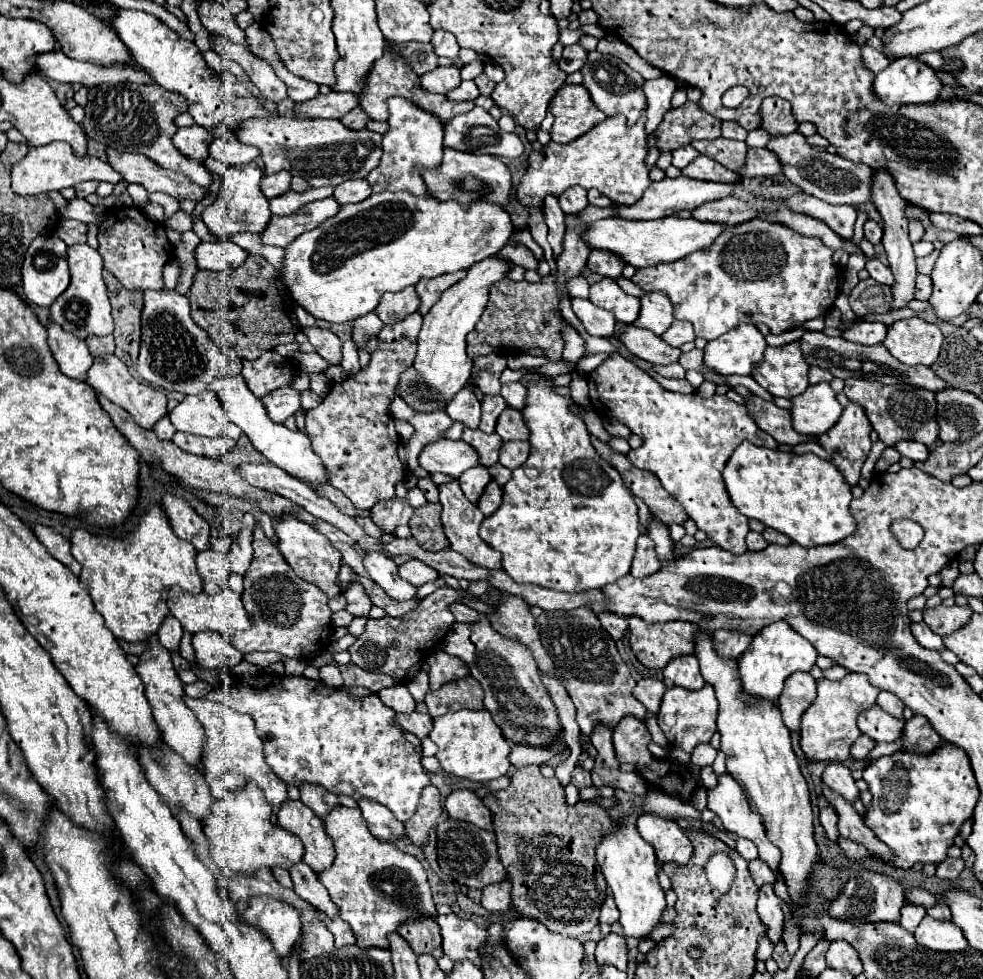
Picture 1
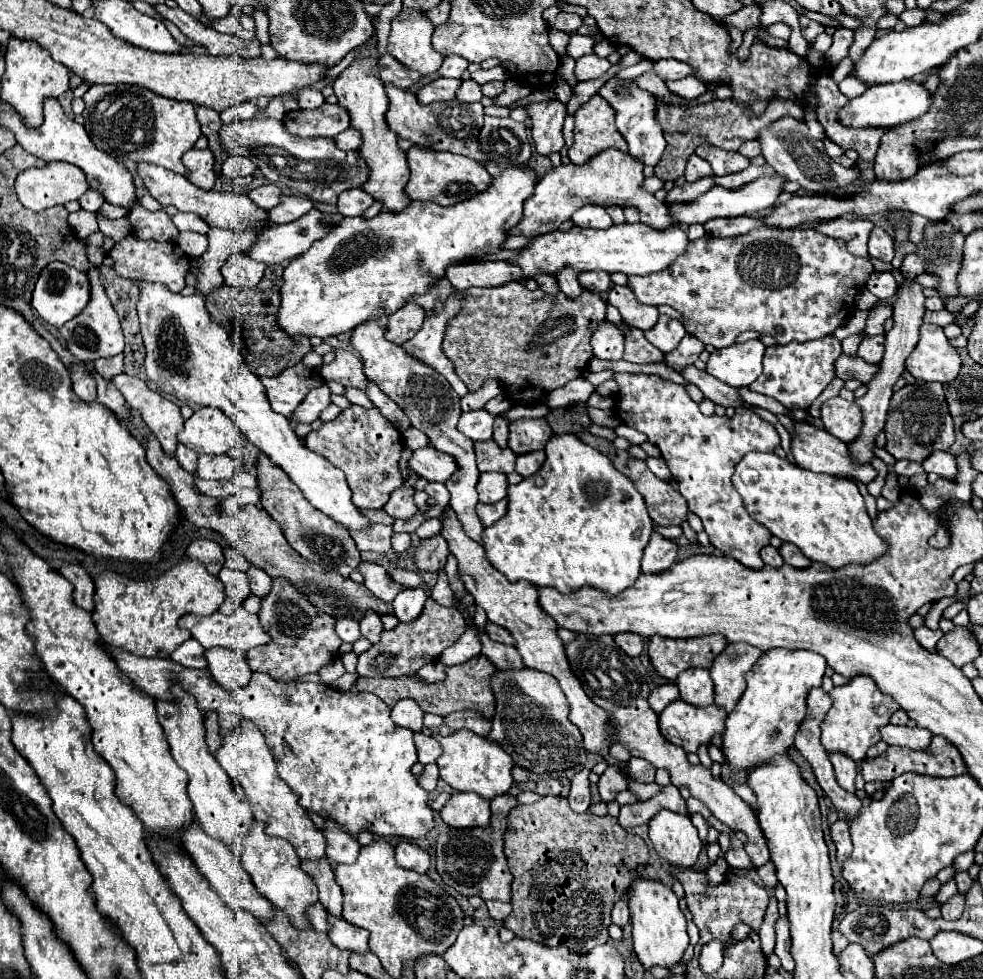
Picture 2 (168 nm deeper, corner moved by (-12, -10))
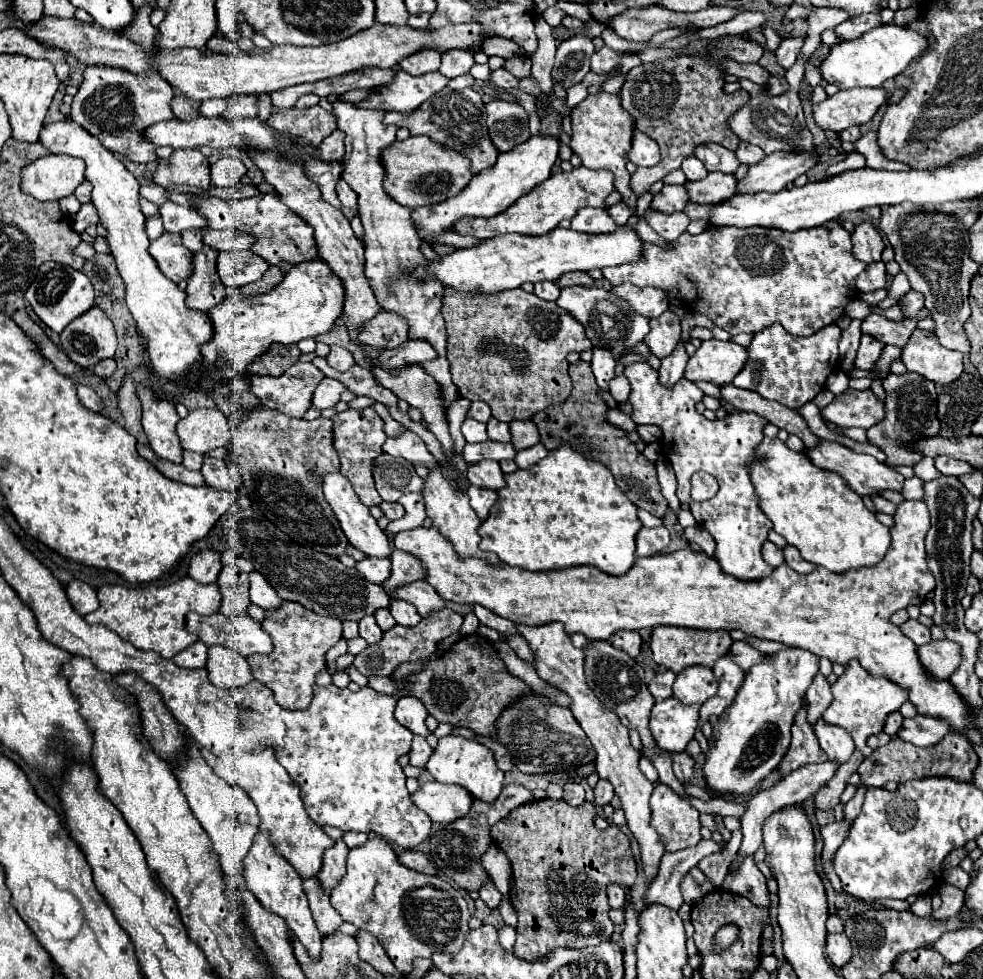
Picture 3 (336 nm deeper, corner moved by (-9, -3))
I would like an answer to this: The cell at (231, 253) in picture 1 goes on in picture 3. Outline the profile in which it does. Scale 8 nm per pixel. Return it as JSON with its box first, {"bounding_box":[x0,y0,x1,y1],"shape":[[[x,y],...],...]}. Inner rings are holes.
{"bounding_box":[218,250,268,288],"shape":[[[252,250],[218,254],[218,276],[226,286],[232,286],[232,288],[240,288],[260,280],[266,268],[268,264]]]}

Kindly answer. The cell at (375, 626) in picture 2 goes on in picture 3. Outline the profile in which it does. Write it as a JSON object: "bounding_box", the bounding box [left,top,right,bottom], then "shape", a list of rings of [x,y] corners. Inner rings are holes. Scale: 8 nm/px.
{"bounding_box":[358,616,382,644],"shape":[[[366,616],[366,618],[362,618],[358,624],[360,624],[360,636],[362,636],[368,644],[376,644],[376,642],[382,638],[382,630],[380,630],[380,626],[376,624],[376,618],[374,618],[374,616]]]}

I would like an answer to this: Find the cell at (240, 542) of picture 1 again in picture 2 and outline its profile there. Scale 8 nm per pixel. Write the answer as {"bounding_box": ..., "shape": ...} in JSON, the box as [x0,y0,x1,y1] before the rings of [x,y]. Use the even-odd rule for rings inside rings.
{"bounding_box":[247,567,271,599],"shape":[[[251,567],[247,571],[247,577],[249,577],[249,583],[251,583],[251,593],[253,595],[257,595],[261,599],[265,595],[269,595],[269,591],[271,591],[271,579],[269,579],[269,575],[265,575],[265,571],[261,571],[257,567]]]}

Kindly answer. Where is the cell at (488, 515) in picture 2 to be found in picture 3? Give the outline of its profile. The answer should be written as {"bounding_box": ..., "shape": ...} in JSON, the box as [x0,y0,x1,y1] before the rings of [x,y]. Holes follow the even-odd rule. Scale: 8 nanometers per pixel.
{"bounding_box":[468,486,498,520],"shape":[[[470,486],[470,488],[468,488],[468,498],[470,498],[470,506],[472,506],[472,510],[476,512],[476,516],[478,516],[480,520],[486,520],[490,508],[492,508],[494,502],[498,500],[498,494],[496,494],[494,490]]]}

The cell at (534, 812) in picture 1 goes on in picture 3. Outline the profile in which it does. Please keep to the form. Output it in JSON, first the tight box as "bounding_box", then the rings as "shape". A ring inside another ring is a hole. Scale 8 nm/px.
{"bounding_box":[490,800,636,960],"shape":[[[532,800],[528,804],[512,810],[504,820],[492,826],[490,834],[494,844],[506,852],[512,866],[512,886],[510,886],[510,902],[516,908],[518,924],[516,924],[516,944],[514,952],[524,960],[536,960],[546,956],[558,946],[566,948],[586,948],[598,946],[608,940],[614,932],[614,924],[608,918],[608,884],[620,884],[622,888],[630,888],[636,880],[636,858],[632,854],[630,838],[618,828],[608,826],[600,830],[594,826],[596,808],[592,802],[584,802],[580,806],[570,806],[564,800]]]}

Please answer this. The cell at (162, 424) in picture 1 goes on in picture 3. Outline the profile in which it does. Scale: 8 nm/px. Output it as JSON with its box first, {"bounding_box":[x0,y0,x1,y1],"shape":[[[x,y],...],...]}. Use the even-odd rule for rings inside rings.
{"bounding_box":[182,452,202,470],"shape":[[[184,452],[182,454],[182,466],[188,470],[200,470],[202,468],[202,456],[196,452]]]}

